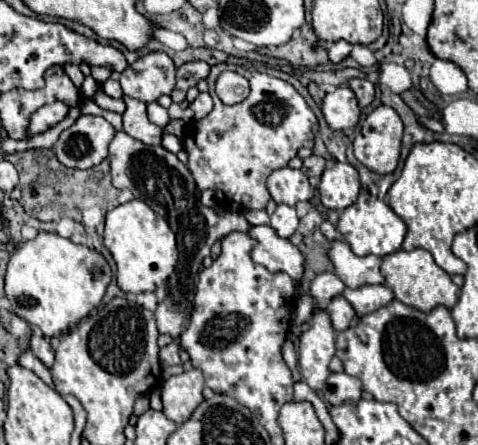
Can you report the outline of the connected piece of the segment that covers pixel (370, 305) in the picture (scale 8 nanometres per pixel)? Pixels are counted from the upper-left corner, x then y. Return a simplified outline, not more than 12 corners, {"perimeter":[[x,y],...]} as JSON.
{"perimeter":[[387,286],[345,288],[343,296],[359,316],[393,302]]}

